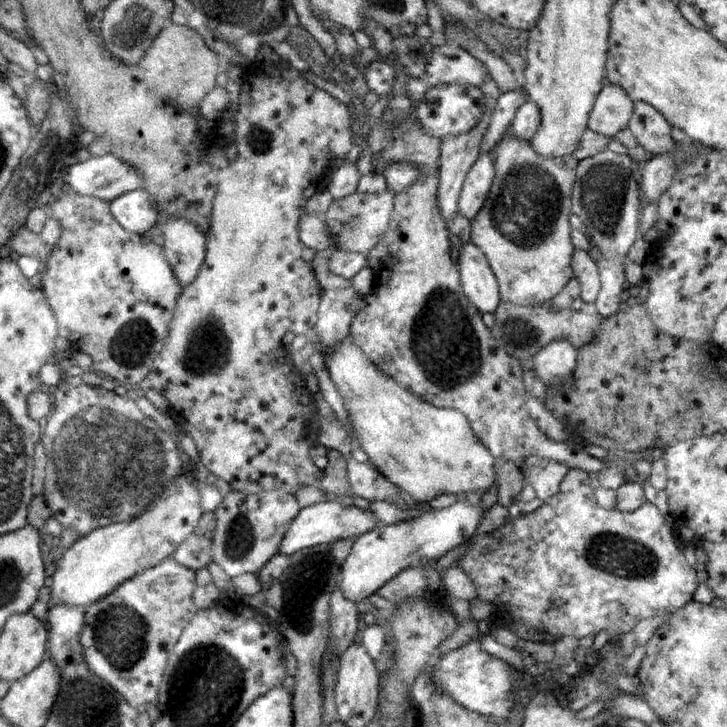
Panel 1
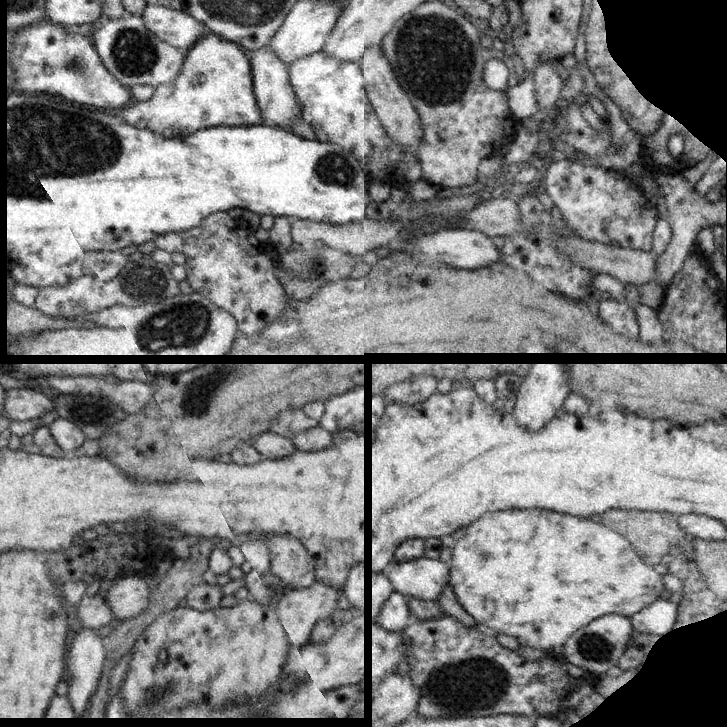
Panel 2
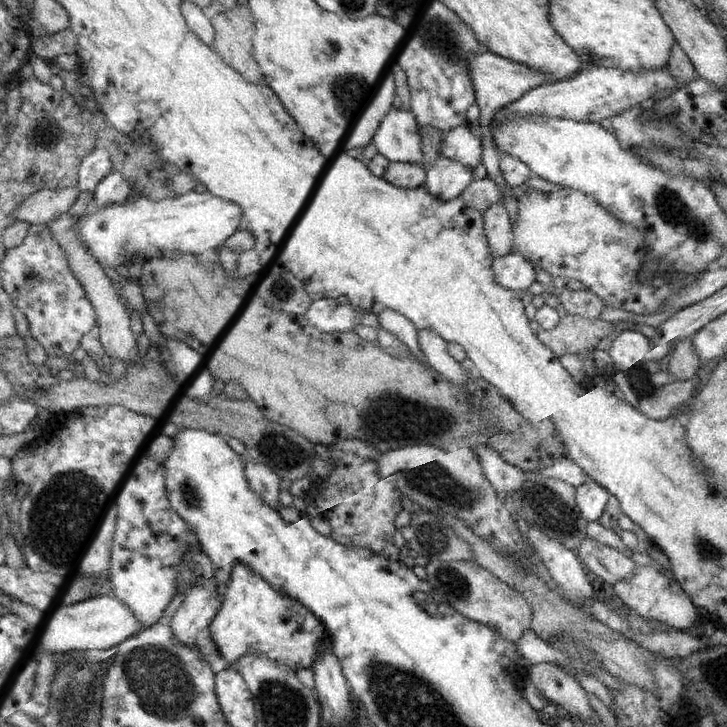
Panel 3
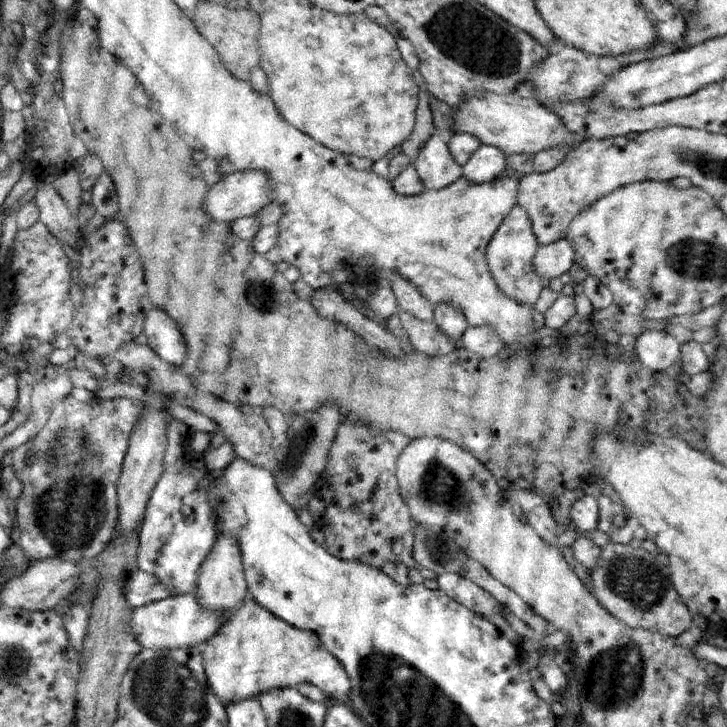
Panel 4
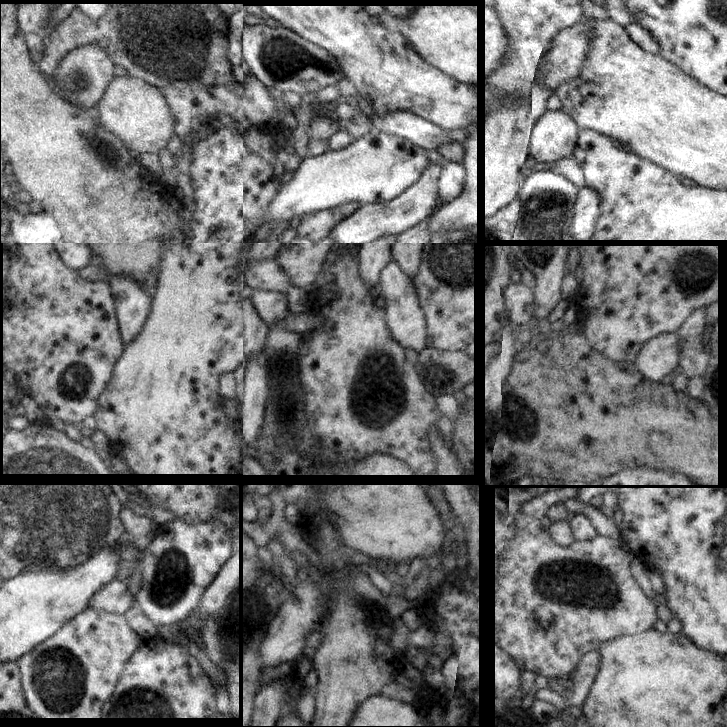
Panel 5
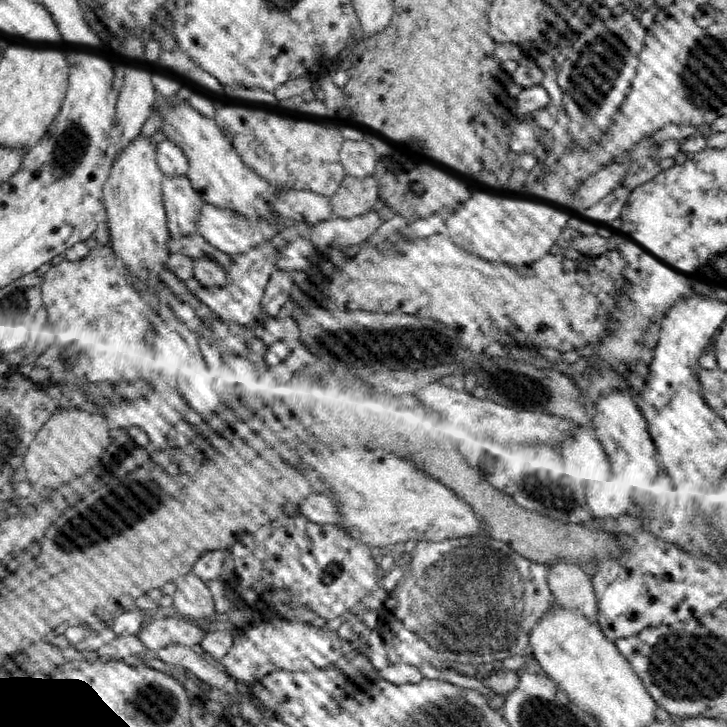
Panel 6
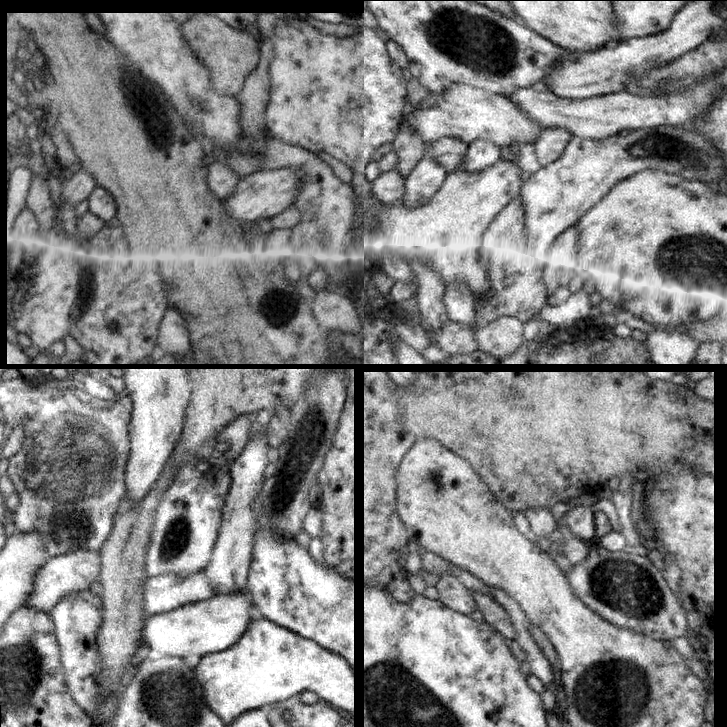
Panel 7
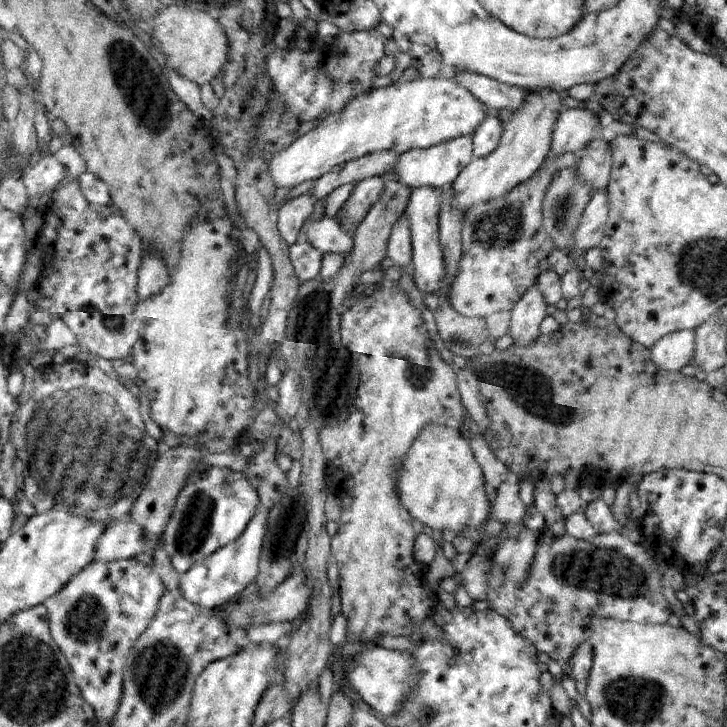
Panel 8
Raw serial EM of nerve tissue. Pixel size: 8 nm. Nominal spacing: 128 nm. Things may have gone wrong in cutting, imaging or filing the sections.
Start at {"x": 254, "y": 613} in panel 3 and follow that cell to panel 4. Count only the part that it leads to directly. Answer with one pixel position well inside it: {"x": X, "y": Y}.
{"x": 255, "y": 652}

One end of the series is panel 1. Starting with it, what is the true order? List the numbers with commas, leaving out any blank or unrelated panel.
1, 5, 8, 6, 7, 4, 2, 3

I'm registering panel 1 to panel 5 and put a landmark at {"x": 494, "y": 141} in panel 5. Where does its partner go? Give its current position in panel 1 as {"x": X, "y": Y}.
{"x": 552, "y": 94}

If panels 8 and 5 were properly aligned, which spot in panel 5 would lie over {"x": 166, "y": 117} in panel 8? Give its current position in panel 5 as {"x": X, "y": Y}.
{"x": 133, "y": 189}

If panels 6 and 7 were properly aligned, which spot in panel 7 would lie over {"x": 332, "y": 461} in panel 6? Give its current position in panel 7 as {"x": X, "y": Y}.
{"x": 222, "y": 323}

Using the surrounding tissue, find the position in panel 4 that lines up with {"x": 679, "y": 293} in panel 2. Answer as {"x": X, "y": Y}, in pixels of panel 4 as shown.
{"x": 47, "y": 170}

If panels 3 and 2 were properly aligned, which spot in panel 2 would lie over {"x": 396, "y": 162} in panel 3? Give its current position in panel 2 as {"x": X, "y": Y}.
{"x": 420, "y": 561}

